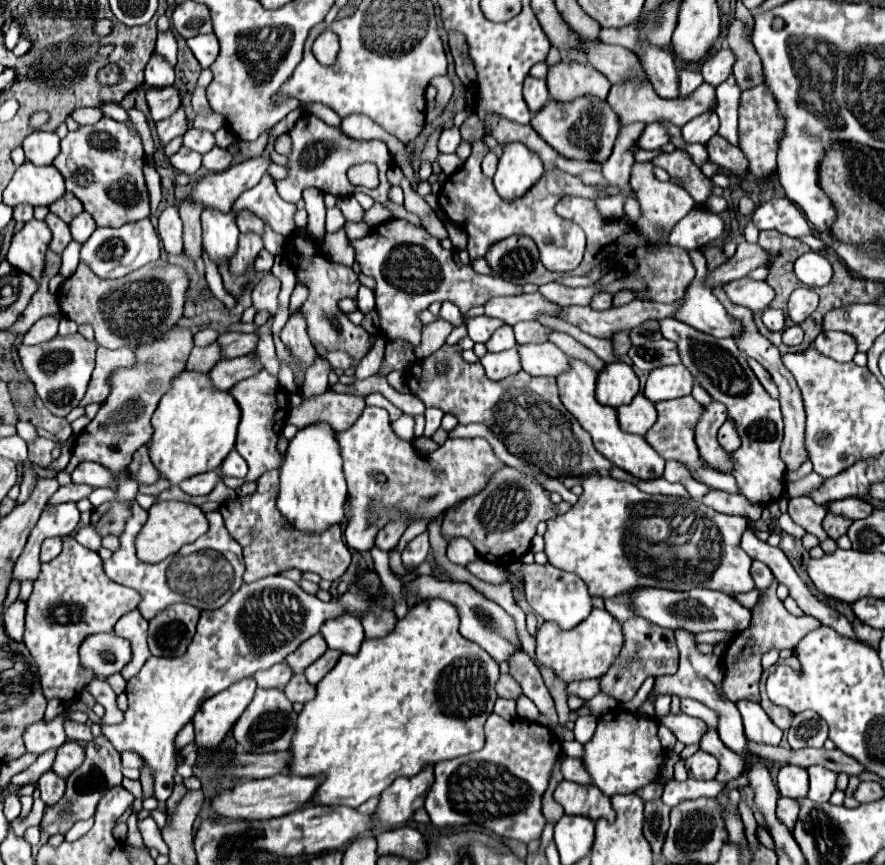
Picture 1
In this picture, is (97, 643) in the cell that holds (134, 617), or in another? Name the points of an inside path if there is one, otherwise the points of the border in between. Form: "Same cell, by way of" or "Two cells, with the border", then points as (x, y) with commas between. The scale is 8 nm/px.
Two cells, with the border (113, 631), (118, 636), (129, 640), (129, 645), (131, 645), (132, 649), (132, 659), (122, 668), (121, 673)

